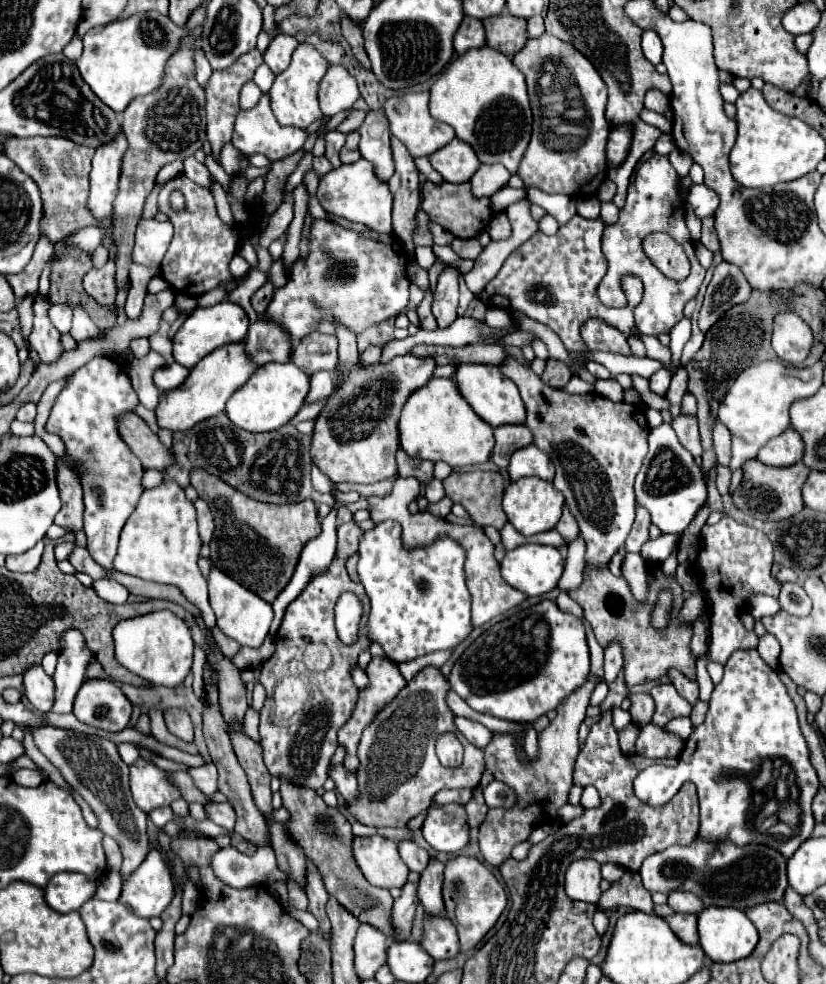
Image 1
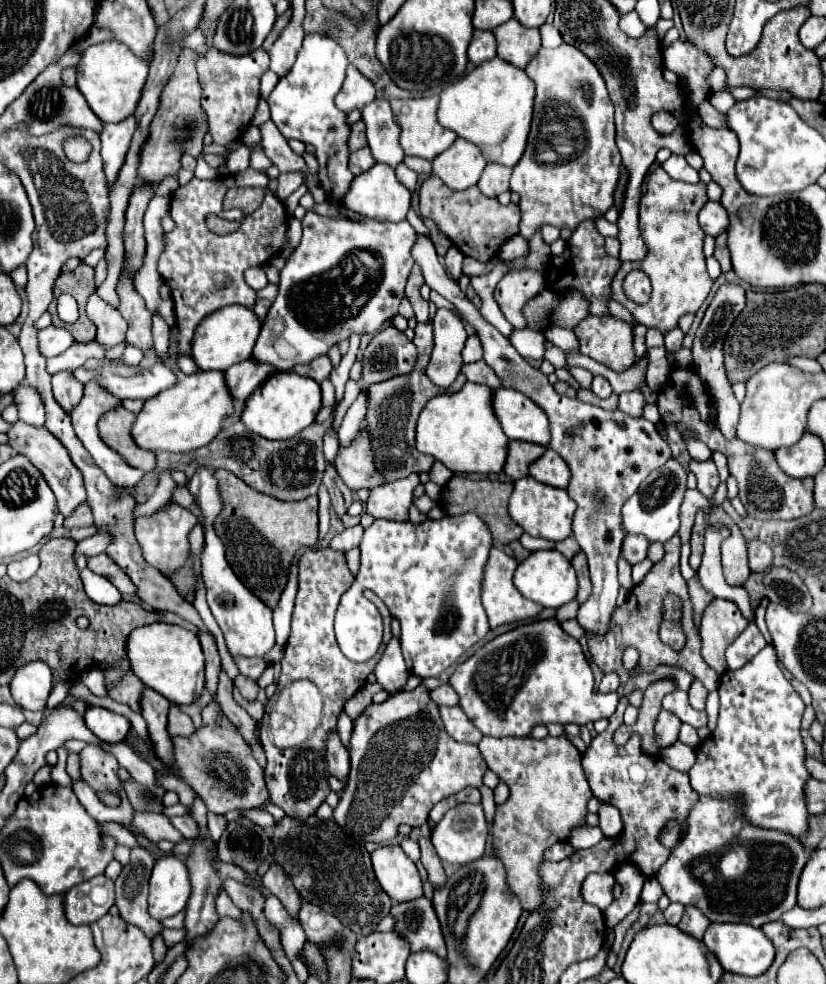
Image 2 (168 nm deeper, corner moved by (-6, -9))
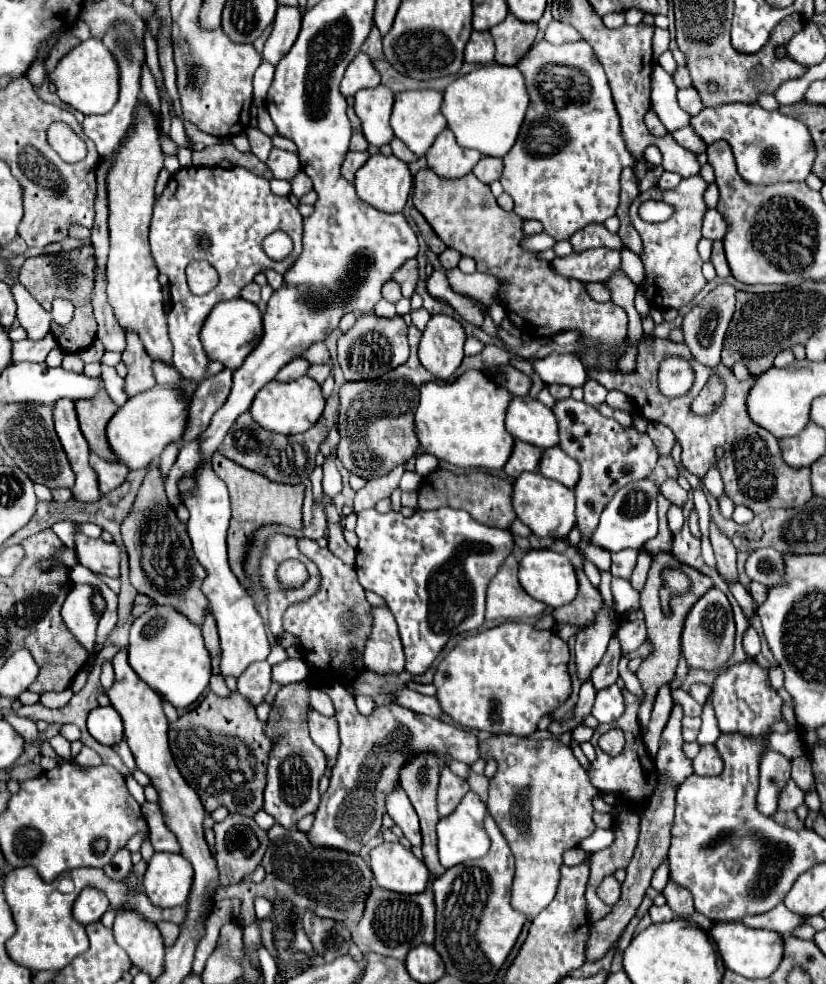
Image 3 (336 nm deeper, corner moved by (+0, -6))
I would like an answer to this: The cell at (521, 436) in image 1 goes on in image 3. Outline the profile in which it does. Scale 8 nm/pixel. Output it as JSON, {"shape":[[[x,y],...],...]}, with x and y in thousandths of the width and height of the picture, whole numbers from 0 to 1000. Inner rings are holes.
{"shape":[[[625,448],[620,462],[617,462],[615,471],[610,473],[610,481],[617,487],[625,487],[634,479],[649,479],[654,464],[656,464],[656,456],[642,452],[642,450],[634,450],[634,448]]]}

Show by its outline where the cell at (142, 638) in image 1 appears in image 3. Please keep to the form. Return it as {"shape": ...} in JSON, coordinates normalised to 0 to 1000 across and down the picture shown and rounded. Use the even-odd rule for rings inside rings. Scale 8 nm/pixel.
{"shape":[[[179,615],[177,621],[160,633],[155,668],[157,678],[165,682],[165,686],[174,694],[179,694],[199,712],[206,712],[213,721],[232,716],[247,704],[257,688],[254,664],[247,655],[242,637],[206,615]],[[186,629],[199,631],[196,639],[179,643],[182,631]]]}

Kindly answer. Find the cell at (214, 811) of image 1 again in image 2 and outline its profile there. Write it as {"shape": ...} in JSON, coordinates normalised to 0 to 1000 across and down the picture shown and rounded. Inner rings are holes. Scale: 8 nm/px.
{"shape":[[[252,825],[252,846],[254,846],[254,852],[257,852],[259,856],[266,854],[266,850],[271,848],[274,841],[276,841],[274,829],[264,829],[264,827],[254,827],[254,825]]]}

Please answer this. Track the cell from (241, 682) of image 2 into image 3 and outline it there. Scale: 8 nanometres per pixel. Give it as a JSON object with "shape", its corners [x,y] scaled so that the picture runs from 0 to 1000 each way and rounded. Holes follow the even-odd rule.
{"shape":[[[288,702],[274,708],[271,712],[266,712],[266,716],[247,716],[245,712],[237,721],[223,725],[218,731],[206,735],[203,751],[206,751],[206,763],[211,767],[213,779],[218,782],[225,796],[240,806],[252,826],[262,824],[264,820],[274,820],[278,826],[308,830],[317,822],[317,806],[322,800],[322,779],[324,779],[324,769],[332,759],[332,753],[320,745],[320,733],[312,731],[305,716],[298,710],[293,710]],[[242,741],[247,741],[254,747],[240,747],[237,743]],[[262,747],[274,747],[274,749],[262,749]]]}

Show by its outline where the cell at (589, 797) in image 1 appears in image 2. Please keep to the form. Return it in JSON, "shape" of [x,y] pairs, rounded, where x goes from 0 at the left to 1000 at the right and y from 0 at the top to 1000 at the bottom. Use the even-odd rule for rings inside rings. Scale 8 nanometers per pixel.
{"shape":[[[729,817],[724,823],[724,831],[726,831],[726,843],[731,846],[731,850],[748,850],[751,841],[753,841],[753,833],[751,833],[751,825],[746,821],[741,821],[738,817]]]}

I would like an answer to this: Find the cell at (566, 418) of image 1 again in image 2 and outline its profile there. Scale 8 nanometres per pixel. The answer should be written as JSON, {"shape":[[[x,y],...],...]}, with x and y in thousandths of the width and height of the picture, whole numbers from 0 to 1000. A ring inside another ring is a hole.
{"shape":[[[506,238],[504,246],[499,250],[499,262],[508,270],[511,280],[516,289],[535,299],[540,305],[545,305],[552,315],[559,319],[564,327],[574,331],[579,337],[584,352],[586,352],[586,368],[600,378],[610,394],[630,396],[637,400],[646,411],[651,411],[661,421],[666,429],[666,455],[676,459],[683,470],[688,472],[692,486],[688,492],[688,504],[700,512],[692,541],[697,545],[697,551],[712,565],[714,575],[714,589],[717,589],[717,604],[714,608],[702,616],[700,620],[700,632],[709,642],[731,644],[736,640],[741,618],[746,616],[748,608],[748,567],[753,563],[753,551],[755,551],[755,537],[753,537],[753,514],[755,510],[770,500],[775,490],[799,472],[804,472],[811,463],[811,453],[806,447],[799,445],[794,433],[785,429],[782,425],[765,425],[751,417],[731,417],[719,411],[709,411],[700,404],[688,404],[676,400],[663,384],[644,374],[615,348],[613,341],[608,341],[596,329],[591,329],[581,317],[574,313],[574,309],[562,301],[552,285],[540,280],[538,270],[530,264],[530,258],[525,254],[525,248],[518,240]]]}

